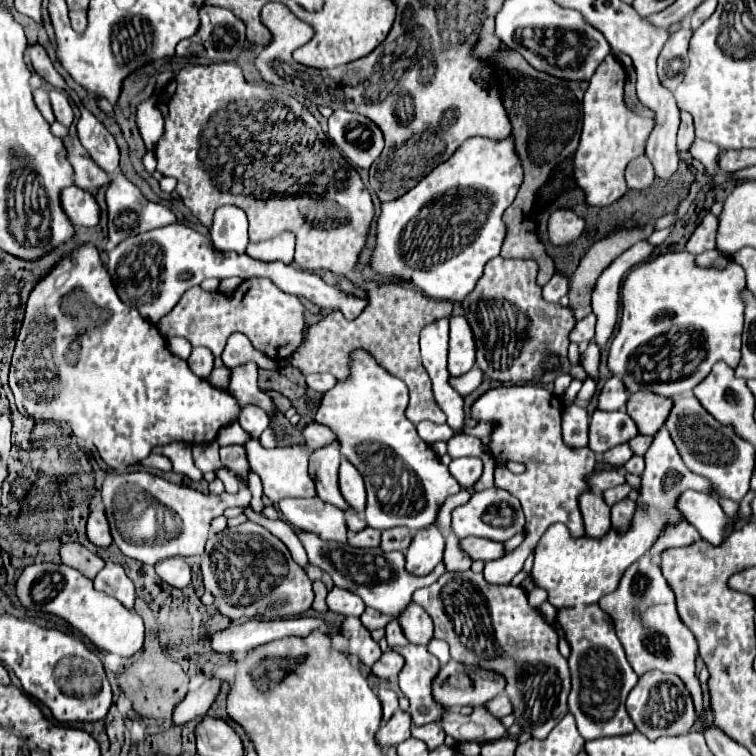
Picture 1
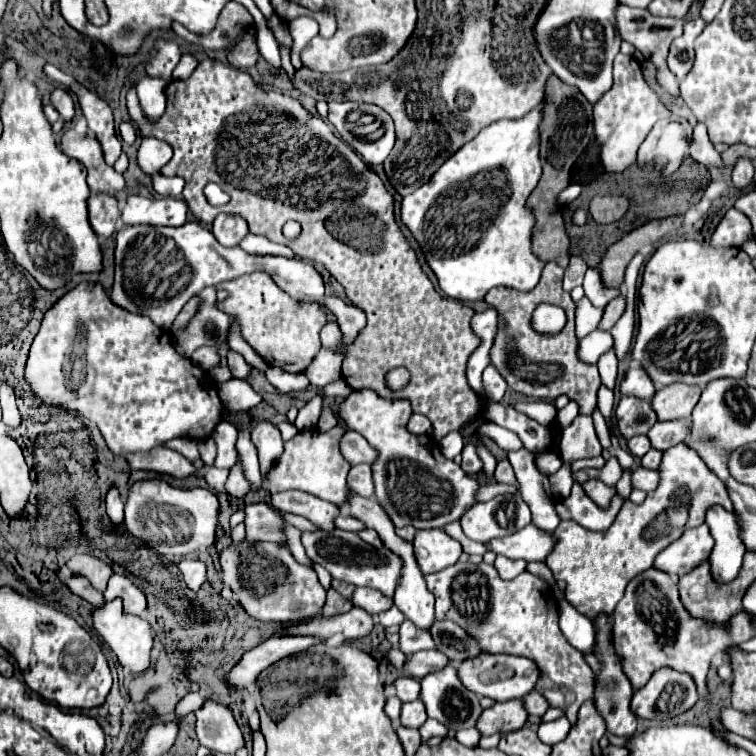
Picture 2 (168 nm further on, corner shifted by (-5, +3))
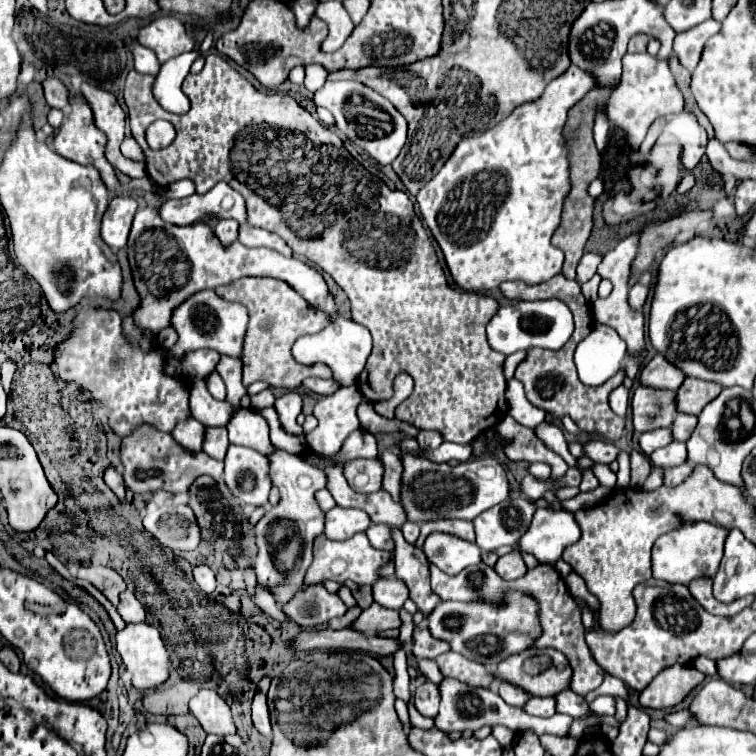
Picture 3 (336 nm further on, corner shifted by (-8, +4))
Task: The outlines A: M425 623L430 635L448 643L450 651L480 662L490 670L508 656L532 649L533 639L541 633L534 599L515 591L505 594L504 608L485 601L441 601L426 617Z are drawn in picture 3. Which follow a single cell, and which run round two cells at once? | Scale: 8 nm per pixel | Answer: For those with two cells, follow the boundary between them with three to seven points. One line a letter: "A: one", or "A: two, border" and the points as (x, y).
A: one

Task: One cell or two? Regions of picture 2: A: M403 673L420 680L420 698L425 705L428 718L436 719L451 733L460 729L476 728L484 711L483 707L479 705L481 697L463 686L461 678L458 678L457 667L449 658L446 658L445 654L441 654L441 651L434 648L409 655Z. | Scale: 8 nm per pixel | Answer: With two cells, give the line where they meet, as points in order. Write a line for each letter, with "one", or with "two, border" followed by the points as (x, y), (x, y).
A: two, border (452, 665), (448, 664), (440, 670), (429, 672), (420, 680)

